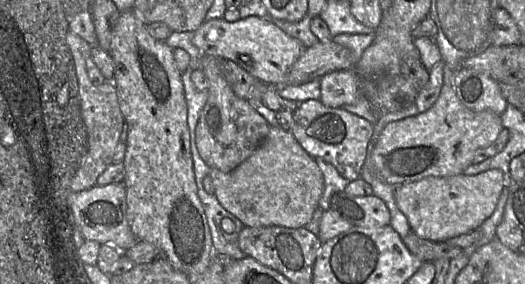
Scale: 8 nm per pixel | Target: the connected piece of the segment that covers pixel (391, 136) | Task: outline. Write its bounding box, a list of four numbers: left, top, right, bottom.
[370,66,504,186]

